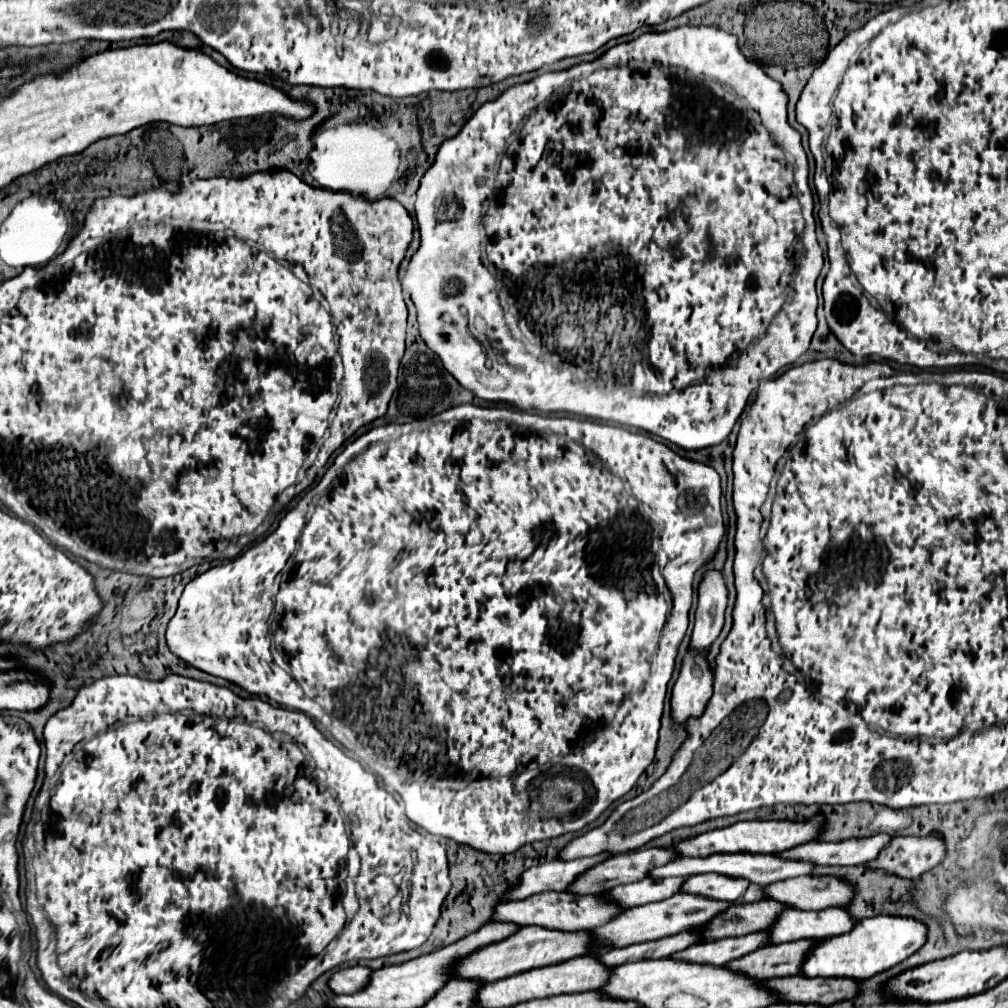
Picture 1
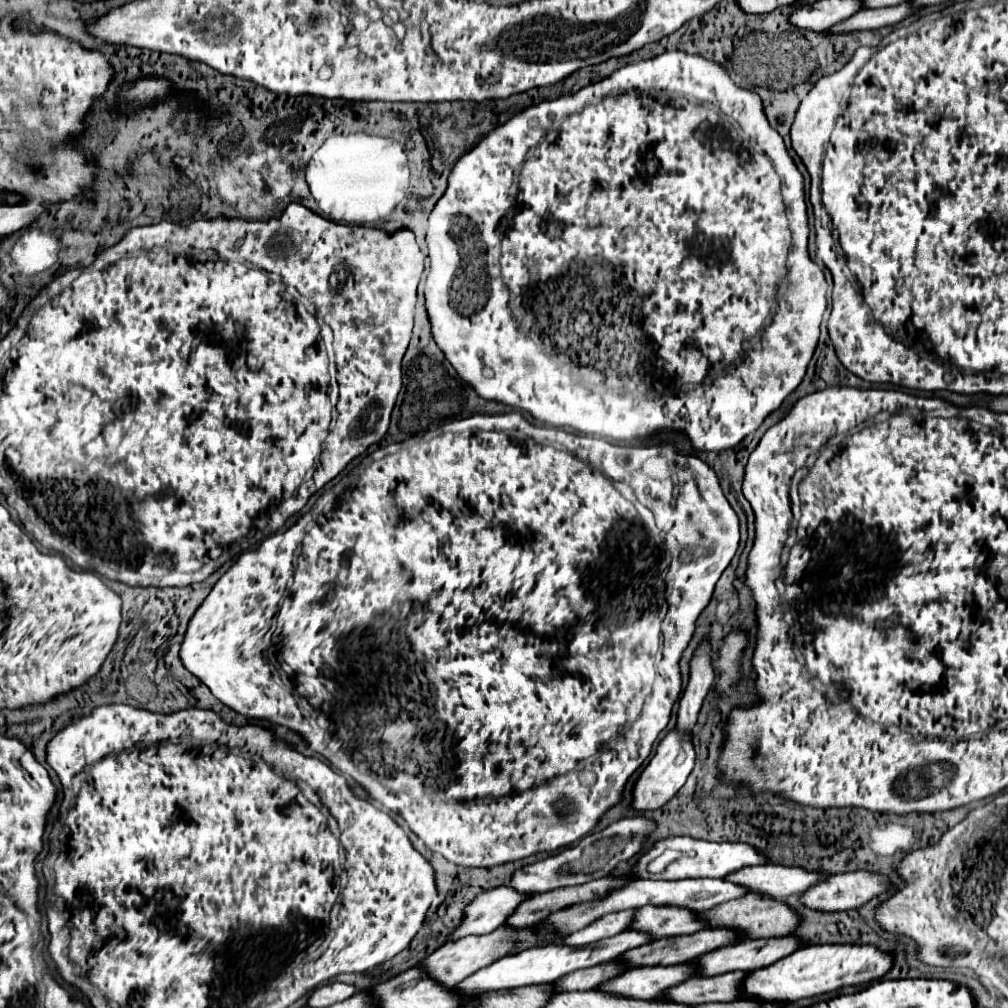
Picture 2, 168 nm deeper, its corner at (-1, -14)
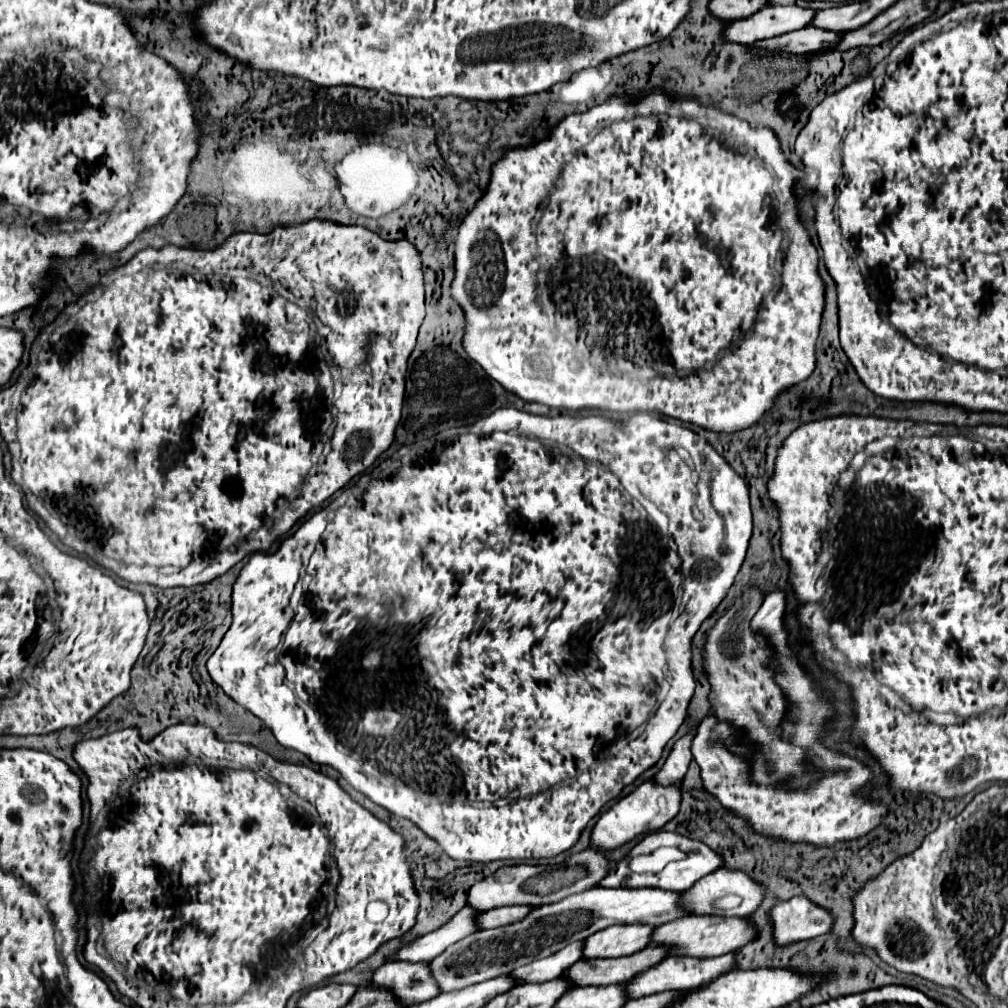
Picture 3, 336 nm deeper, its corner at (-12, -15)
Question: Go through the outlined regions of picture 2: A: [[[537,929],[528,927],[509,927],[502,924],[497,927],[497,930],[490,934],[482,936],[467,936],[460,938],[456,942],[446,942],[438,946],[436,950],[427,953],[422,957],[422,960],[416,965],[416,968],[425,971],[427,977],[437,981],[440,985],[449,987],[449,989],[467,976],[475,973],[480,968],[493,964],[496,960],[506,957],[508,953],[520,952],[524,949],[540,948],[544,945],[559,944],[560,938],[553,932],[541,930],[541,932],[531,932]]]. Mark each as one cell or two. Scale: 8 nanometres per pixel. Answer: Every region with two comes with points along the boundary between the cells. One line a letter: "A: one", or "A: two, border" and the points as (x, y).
A: one

